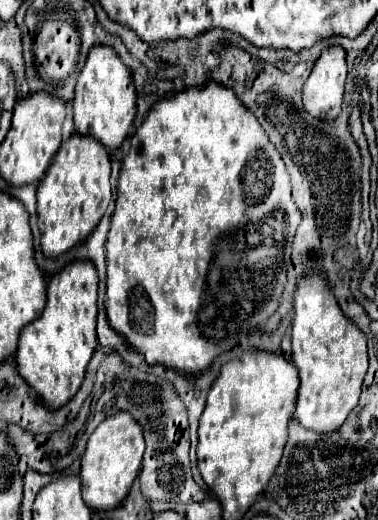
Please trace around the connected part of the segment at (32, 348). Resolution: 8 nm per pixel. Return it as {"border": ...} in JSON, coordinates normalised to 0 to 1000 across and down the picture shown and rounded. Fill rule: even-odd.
{"border":[[[201,500],[127,542],[122,592],[101,615],[63,627],[42,677],[53,723],[79,738],[127,785],[169,781],[212,746],[228,704],[254,673],[259,531],[233,500]]]}

